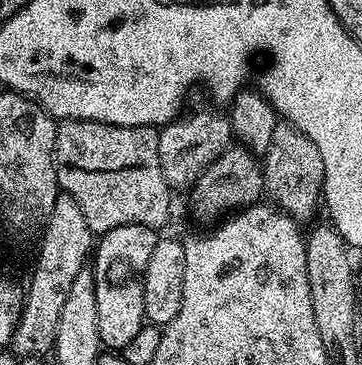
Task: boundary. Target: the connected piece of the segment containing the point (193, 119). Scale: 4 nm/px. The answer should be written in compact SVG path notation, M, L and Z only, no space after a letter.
M193 113L182 115L176 121L160 126L159 163L161 173L169 184L170 190L188 190L197 181L197 176L205 170L224 149L234 140L233 128L229 117L221 113Z

